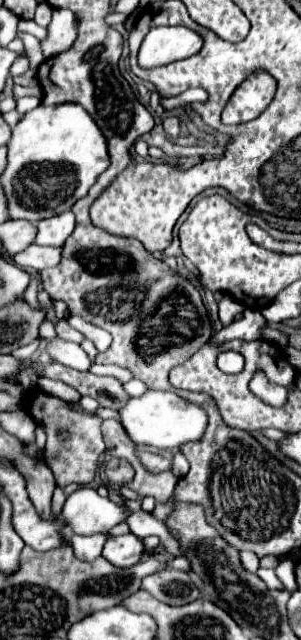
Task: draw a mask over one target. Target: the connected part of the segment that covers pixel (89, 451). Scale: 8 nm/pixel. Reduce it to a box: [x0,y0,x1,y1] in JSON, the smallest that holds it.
[24,388,104,486]

